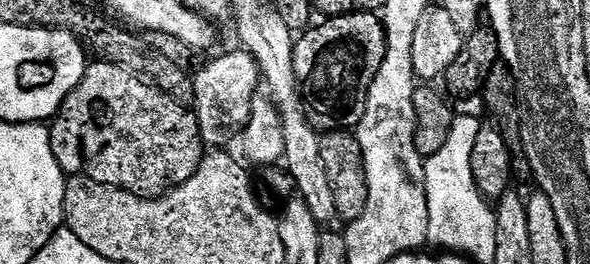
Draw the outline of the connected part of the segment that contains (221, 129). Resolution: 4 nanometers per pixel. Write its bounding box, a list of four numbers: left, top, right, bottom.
[192,47,260,147]

